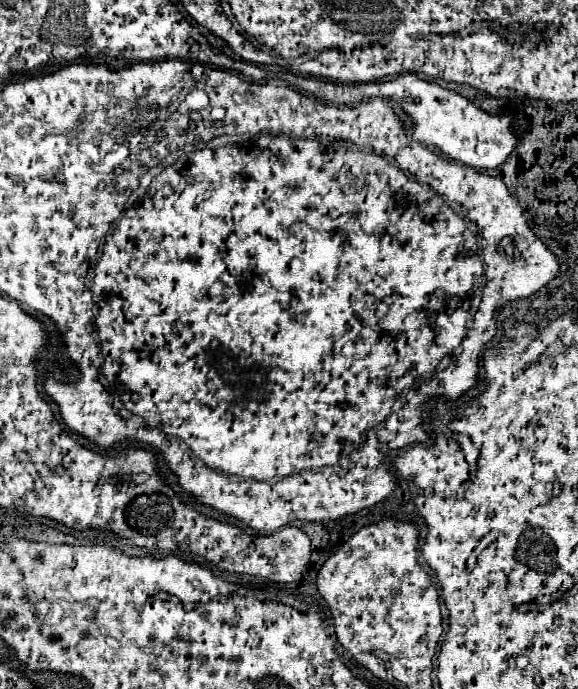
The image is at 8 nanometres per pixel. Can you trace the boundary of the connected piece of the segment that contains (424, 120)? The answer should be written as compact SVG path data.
M405 74L375 82L375 84L333 84L327 80L315 80L315 78L301 78L301 88L317 96L319 100L327 100L333 104L349 104L349 102L361 102L365 98L397 98L399 104L405 108L405 112L415 120L413 138L423 144L433 144L441 148L445 154L449 154L453 160L467 164L471 168L497 168L501 166L509 154L515 150L519 142L517 124L511 116L491 116L485 110L471 104L467 98L463 98L457 92L451 92L447 88L441 88L439 84L431 84L421 80L415 74Z

